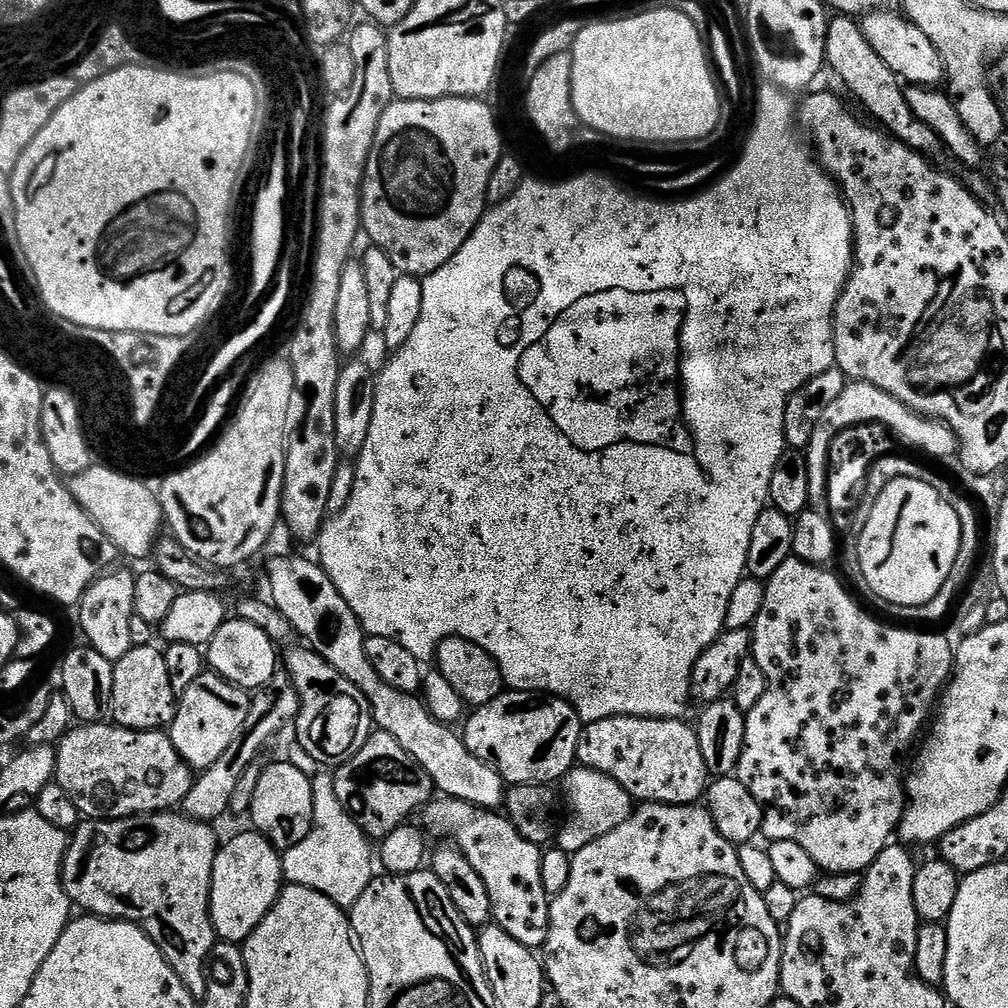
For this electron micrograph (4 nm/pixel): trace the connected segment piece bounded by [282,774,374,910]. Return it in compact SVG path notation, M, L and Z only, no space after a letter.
M331 775L316 776L312 780L312 790L312 829L302 842L283 853L284 878L287 883L318 890L318 894L326 894L326 898L338 907L351 910L374 879L374 848L367 834L356 825L354 818L350 818L342 802L338 802L336 781Z

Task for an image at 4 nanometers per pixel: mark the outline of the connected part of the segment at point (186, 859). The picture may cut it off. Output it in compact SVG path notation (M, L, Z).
M172 810L147 816L127 816L121 820L93 820L81 823L71 833L68 852L64 856L64 889L69 901L93 916L139 924L197 1002L203 1001L208 989L206 965L212 947L218 943L212 924L212 878L208 875L214 870L214 858L221 846L214 829L212 824L192 820Z

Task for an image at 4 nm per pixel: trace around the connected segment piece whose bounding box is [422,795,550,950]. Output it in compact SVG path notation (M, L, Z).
M452 796L433 798L422 809L423 816L423 827L429 833L432 831L436 836L445 836L448 839L445 841L459 848L466 862L478 870L478 878L486 882L486 890L490 894L492 920L499 928L506 930L510 938L518 938L522 946L543 949L548 937L550 898L542 886L541 845L522 838L522 834L518 834L516 827L508 821L507 815L455 800Z

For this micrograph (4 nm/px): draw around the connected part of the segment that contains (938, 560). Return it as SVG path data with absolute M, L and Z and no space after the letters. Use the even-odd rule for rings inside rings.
M899 476L878 494L874 510L858 535L860 572L869 590L885 605L917 608L931 603L954 570L960 549L960 519L934 486Z

